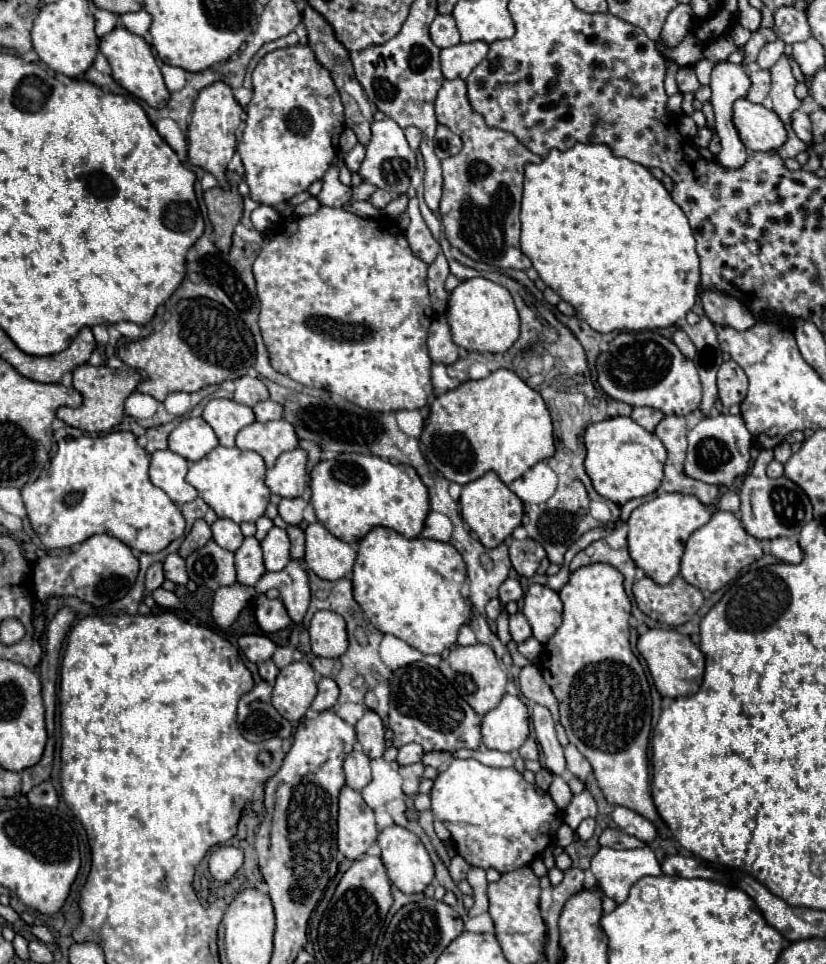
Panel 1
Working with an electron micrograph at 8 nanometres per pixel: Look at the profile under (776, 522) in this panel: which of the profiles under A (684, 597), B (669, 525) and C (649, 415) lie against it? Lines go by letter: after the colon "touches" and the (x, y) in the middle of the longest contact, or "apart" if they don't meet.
A: apart
B: apart
C: apart

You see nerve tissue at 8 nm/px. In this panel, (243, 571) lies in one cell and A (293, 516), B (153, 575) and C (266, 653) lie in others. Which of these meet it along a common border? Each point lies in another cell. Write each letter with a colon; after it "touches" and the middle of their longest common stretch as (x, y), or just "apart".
A: apart
B: apart
C: apart

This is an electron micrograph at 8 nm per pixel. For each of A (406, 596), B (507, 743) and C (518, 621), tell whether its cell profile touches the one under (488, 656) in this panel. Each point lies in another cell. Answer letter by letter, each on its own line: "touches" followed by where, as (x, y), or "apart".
A: touches (448, 650)
B: touches (496, 705)
C: apart

